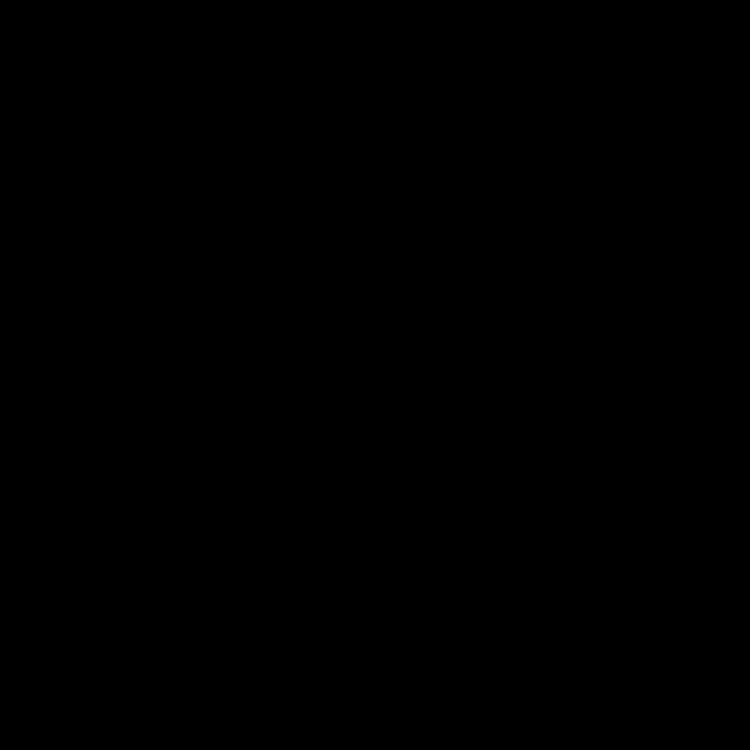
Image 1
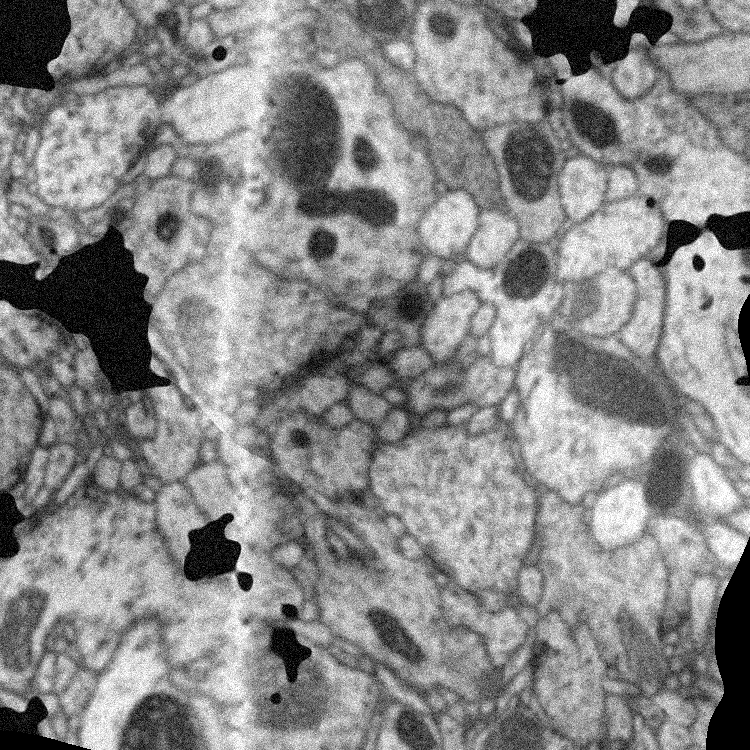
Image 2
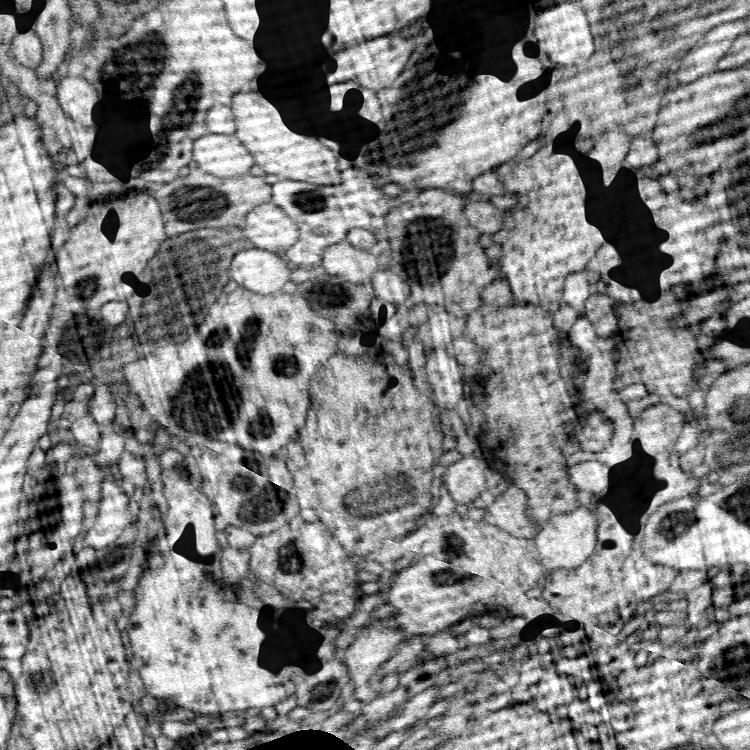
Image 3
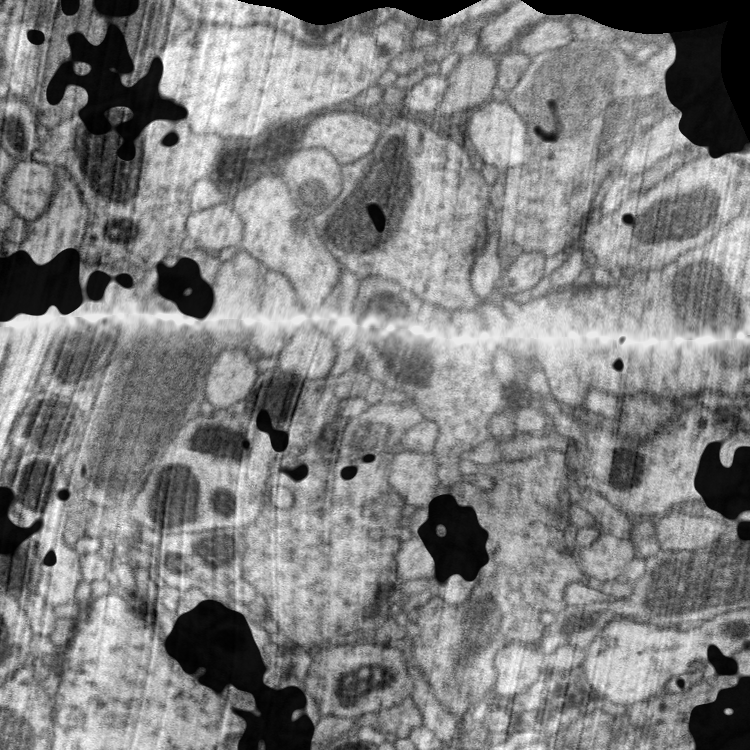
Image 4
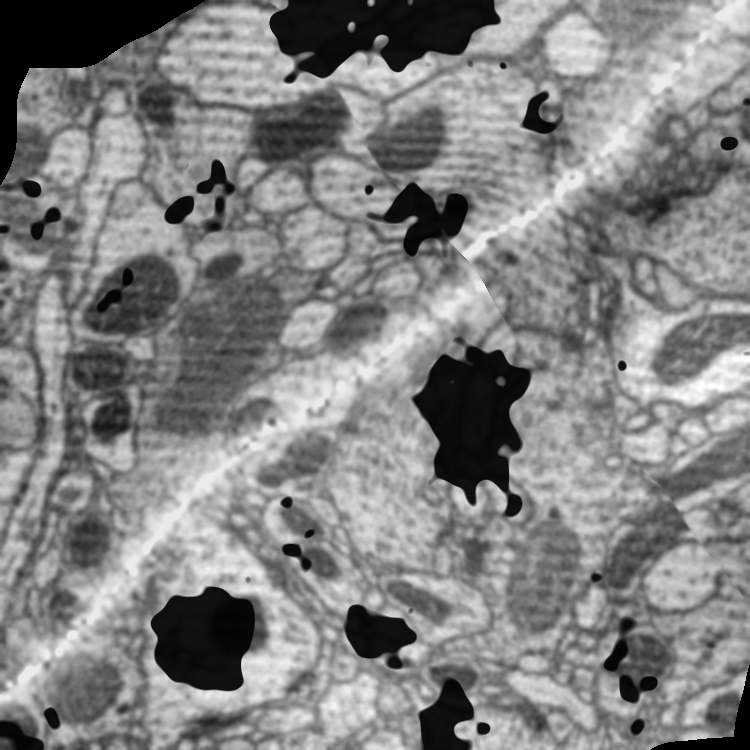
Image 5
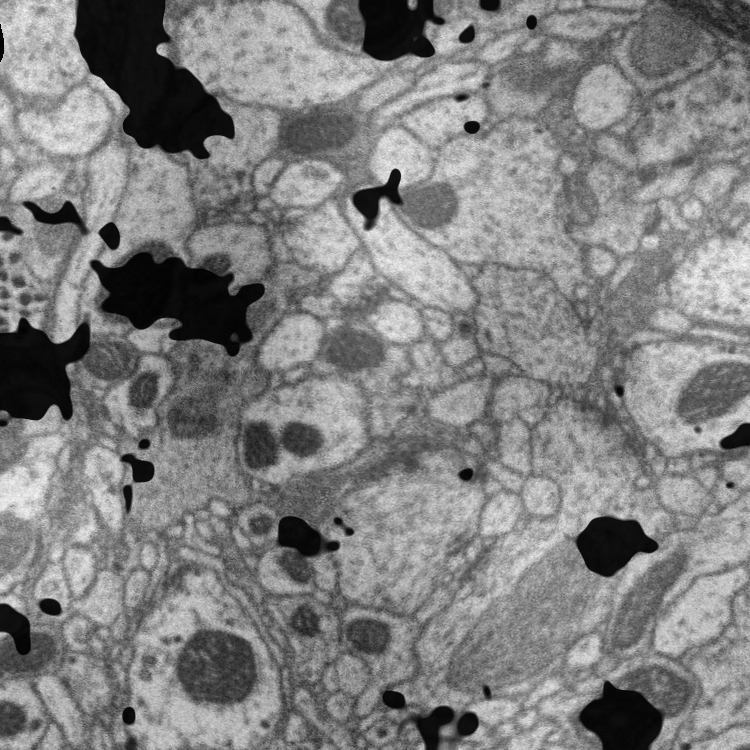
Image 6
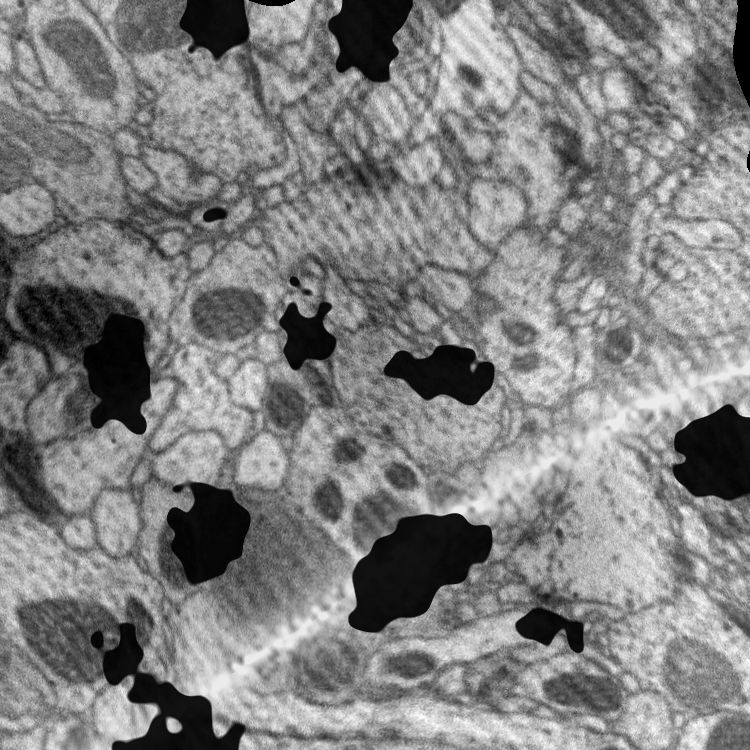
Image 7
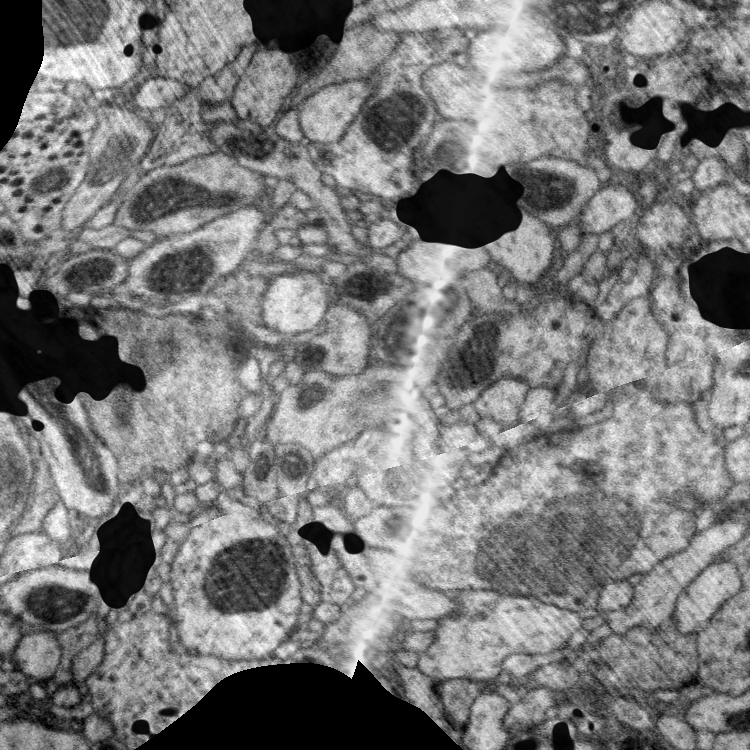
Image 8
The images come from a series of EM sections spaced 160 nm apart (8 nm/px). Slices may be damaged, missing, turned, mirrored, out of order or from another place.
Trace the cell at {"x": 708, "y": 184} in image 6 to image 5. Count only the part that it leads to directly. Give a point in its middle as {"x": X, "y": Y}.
{"x": 737, "y": 93}

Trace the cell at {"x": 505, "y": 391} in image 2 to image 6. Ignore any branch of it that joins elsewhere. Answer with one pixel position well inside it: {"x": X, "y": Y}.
{"x": 524, "y": 317}

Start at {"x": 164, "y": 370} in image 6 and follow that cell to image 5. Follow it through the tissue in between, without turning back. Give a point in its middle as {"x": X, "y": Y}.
{"x": 110, "y": 421}

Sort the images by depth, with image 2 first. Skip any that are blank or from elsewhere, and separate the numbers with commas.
2, 3, 7, 4, 5, 6, 8

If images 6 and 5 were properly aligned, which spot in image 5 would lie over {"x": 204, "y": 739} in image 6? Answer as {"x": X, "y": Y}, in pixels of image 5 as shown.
{"x": 235, "y": 707}

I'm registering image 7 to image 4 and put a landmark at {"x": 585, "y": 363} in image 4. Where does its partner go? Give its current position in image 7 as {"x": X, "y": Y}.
{"x": 237, "y": 143}

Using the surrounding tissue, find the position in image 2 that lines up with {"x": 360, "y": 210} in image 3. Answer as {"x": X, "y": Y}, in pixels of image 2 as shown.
{"x": 499, "y": 326}

